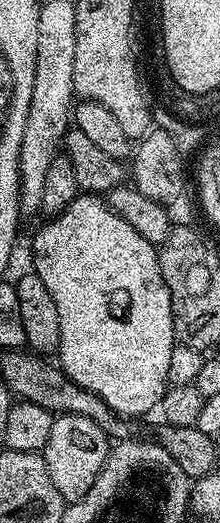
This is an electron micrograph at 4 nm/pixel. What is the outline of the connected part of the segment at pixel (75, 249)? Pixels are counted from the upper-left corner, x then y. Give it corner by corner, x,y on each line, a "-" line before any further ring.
78,193
77,199
68,206
62,214
50,217
49,222
33,238
33,266
32,273
43,280
47,292
51,292
51,300
55,300
55,308
59,311
59,348
55,358
62,372
71,379
80,390
89,390
92,394
103,399
109,409
115,414
120,414
126,419
134,420
148,410
156,411
160,400
169,386
169,369
171,368
171,352
175,345
173,337
173,313
171,312
171,292
167,292
167,284
161,275
159,260
157,259
158,247
153,246
127,220
123,220
115,211
110,210
106,199
96,194

